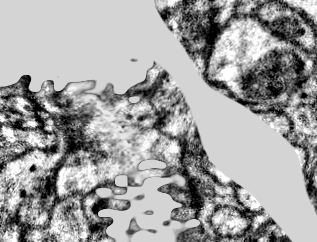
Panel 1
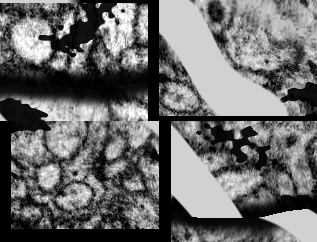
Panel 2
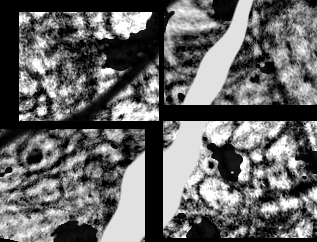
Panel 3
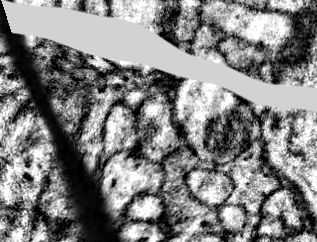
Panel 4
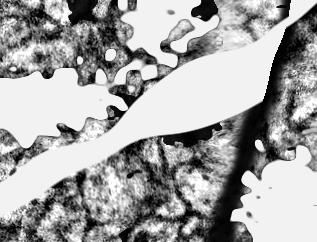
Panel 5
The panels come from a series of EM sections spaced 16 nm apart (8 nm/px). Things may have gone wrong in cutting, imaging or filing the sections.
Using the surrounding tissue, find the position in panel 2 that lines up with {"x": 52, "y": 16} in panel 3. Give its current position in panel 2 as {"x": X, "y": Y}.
{"x": 104, "y": 51}

